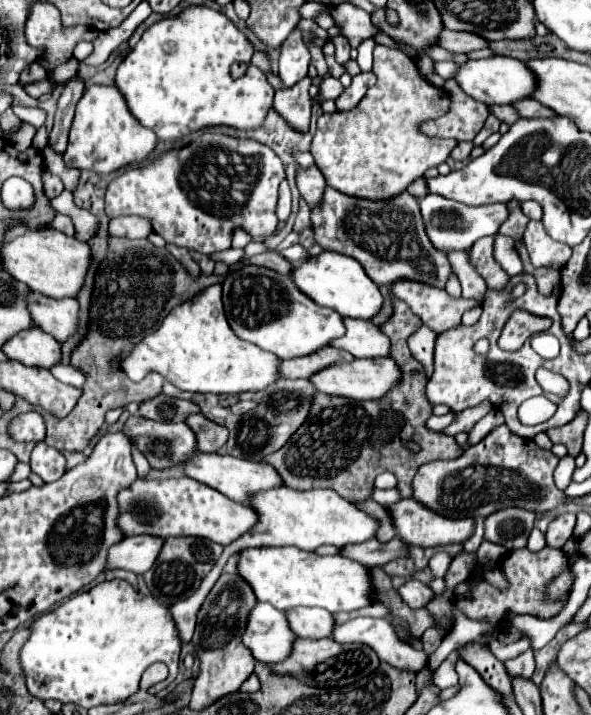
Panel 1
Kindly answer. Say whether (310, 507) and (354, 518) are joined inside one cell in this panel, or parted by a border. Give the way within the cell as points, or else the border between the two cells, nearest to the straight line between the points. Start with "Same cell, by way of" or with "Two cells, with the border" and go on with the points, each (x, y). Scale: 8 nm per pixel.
Same cell, by way of (332, 507)

